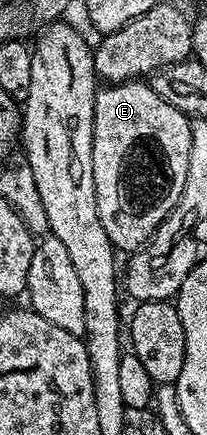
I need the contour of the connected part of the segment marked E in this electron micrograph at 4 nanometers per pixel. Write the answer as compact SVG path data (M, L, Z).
M140 79L109 84L98 91L93 119L93 173L99 222L107 230L114 249L132 254L153 237L159 225L169 217L183 194L191 154L191 120L171 106L148 83Z

